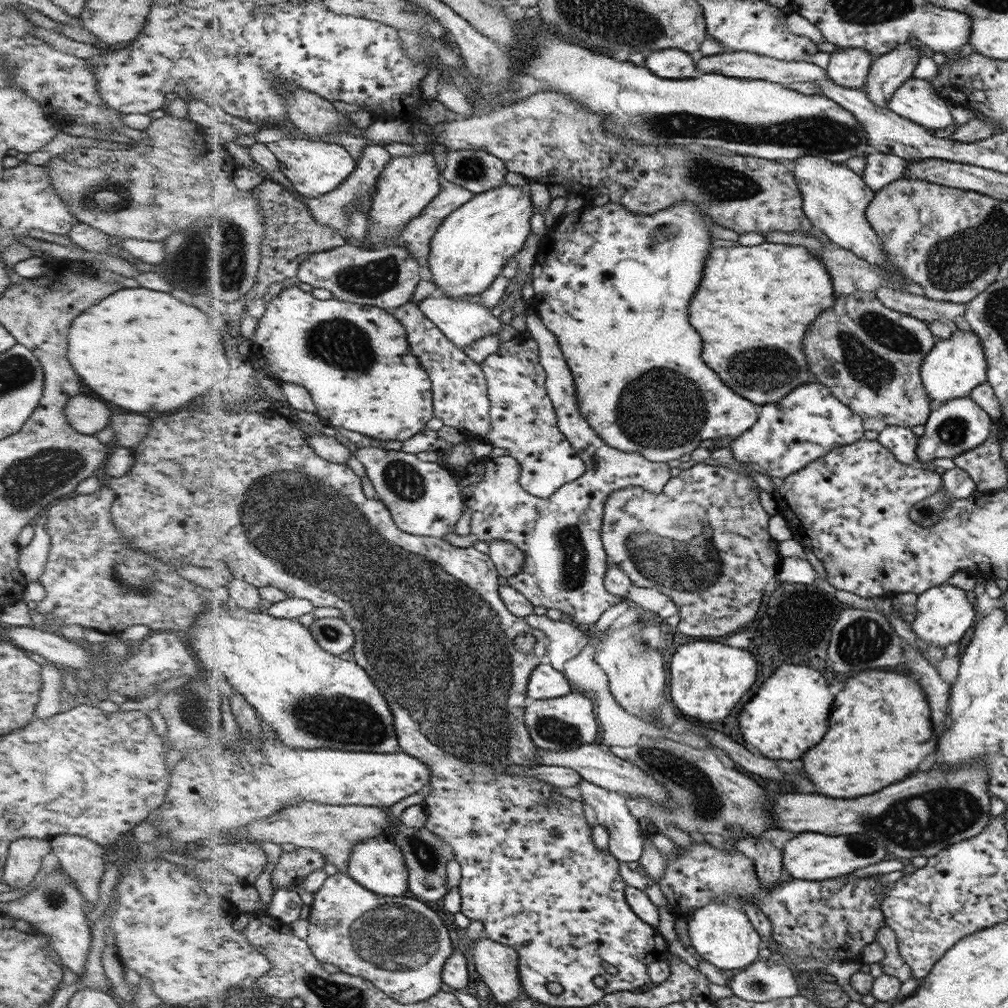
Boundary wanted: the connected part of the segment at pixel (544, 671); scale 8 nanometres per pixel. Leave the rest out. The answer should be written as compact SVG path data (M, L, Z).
M540 664L529 678L528 699L560 698L572 692L571 690L562 671L548 664Z

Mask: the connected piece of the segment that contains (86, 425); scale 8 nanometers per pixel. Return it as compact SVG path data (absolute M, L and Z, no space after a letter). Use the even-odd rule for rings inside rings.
M74 396L66 403L66 416L70 426L82 434L95 435L110 422L112 410L94 398Z

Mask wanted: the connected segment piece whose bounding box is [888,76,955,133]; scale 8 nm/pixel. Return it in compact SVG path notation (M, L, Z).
M913 76L888 101L890 111L933 133L954 124L948 105L930 82Z

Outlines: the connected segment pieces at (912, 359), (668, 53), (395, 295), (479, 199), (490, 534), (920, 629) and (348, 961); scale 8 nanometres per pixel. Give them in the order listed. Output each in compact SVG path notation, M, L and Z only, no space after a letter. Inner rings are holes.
M872 293L838 295L834 310L826 310L826 314L810 326L810 334L806 334L806 354L810 354L810 370L817 383L829 388L850 410L861 415L865 430L878 433L892 425L911 429L929 420L931 398L922 384L920 368L936 344L926 321L886 307Z
M680 49L659 50L645 56L645 66L667 79L698 78L696 57Z
M346 244L305 258L298 277L315 288L330 290L334 298L341 301L382 307L392 312L414 298L418 284L422 282L420 265L406 247L366 249Z
M506 183L465 202L446 219L432 241L430 271L439 293L458 300L480 296L508 264L508 258L523 250L524 240L530 234L530 218L530 196Z
M528 309L525 317L527 332L541 347L541 363L542 366L545 366L547 374L546 386L549 390L549 397L558 414L558 426L577 449L577 453L581 455L585 462L585 473L576 481L566 483L548 498L540 498L538 495L530 494L521 486L519 478L521 463L517 459L510 455L480 459L478 461L484 463L486 473L482 477L482 481L478 481L475 487L466 489L470 500L465 498L465 501L472 512L470 533L462 536L451 532L447 538L452 544L462 548L472 547L476 541L505 540L516 545L522 549L522 552L525 552L525 565L518 574L506 578L504 583L522 594L534 607L558 609L575 626L580 624L594 626L608 608L616 606L622 601L620 597L610 594L610 590L605 587L605 574L608 572L609 566L608 554L601 534L605 502L609 500L611 494L628 486L641 486L652 494L658 494L671 479L671 468L668 463L652 462L643 454L618 450L601 438L582 414L582 410L579 409L573 371L570 370L569 363L561 350L557 335L543 323L542 318L533 309Z
M948 582L918 595L918 602L915 606L916 614L914 615L916 618L910 625L914 636L928 644L943 646L944 648L948 644L959 642L964 636L964 632L972 626L974 616L976 616L966 592Z
M338 872L338 874L330 876L325 881L323 887L316 893L315 903L312 904L311 907L309 936L307 939L316 958L318 958L320 962L334 964L348 974L370 979L376 986L379 986L383 991L386 991L386 994L389 994L392 998L398 999L398 1002L406 1004L428 1000L442 991L442 984L444 984L443 972L446 968L446 964L448 964L448 960L454 956L454 942L452 942L452 938L450 938L448 926L446 926L444 920L438 916L438 912L432 910L428 905L428 901L416 898L413 895L406 897L384 896L370 890L369 887L362 886L362 883L358 882L357 879L352 878L348 873Z

